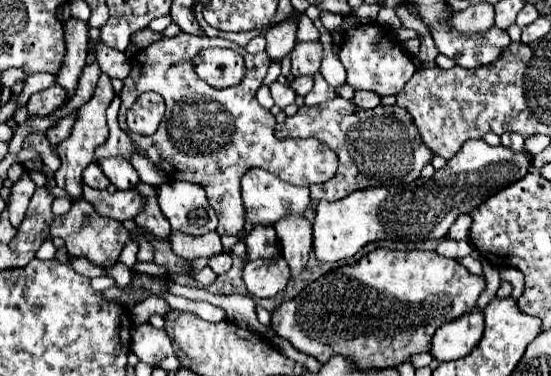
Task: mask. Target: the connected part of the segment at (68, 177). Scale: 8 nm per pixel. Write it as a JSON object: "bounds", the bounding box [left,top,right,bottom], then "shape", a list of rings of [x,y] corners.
{"bounds":[55,73,115,199],"shape":[[[101,73],[93,97],[83,107],[77,109],[77,117],[75,117],[75,123],[73,123],[73,129],[71,129],[69,137],[59,143],[59,153],[57,155],[61,159],[61,167],[55,171],[55,181],[57,181],[57,187],[65,189],[75,199],[81,197],[81,173],[83,173],[83,169],[91,161],[95,161],[93,149],[97,145],[105,143],[107,137],[109,137],[109,127],[107,127],[107,121],[105,121],[105,109],[107,109],[107,105],[113,97],[115,97],[115,91],[111,87],[111,77]]]}

